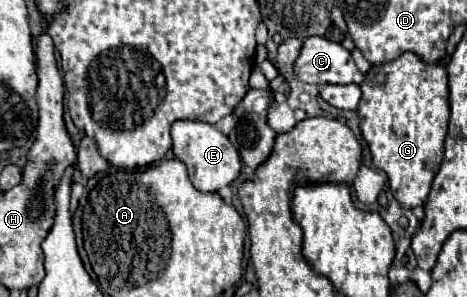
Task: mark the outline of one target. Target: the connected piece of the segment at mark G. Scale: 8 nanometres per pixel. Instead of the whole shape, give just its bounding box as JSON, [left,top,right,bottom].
[356,54,450,208]

